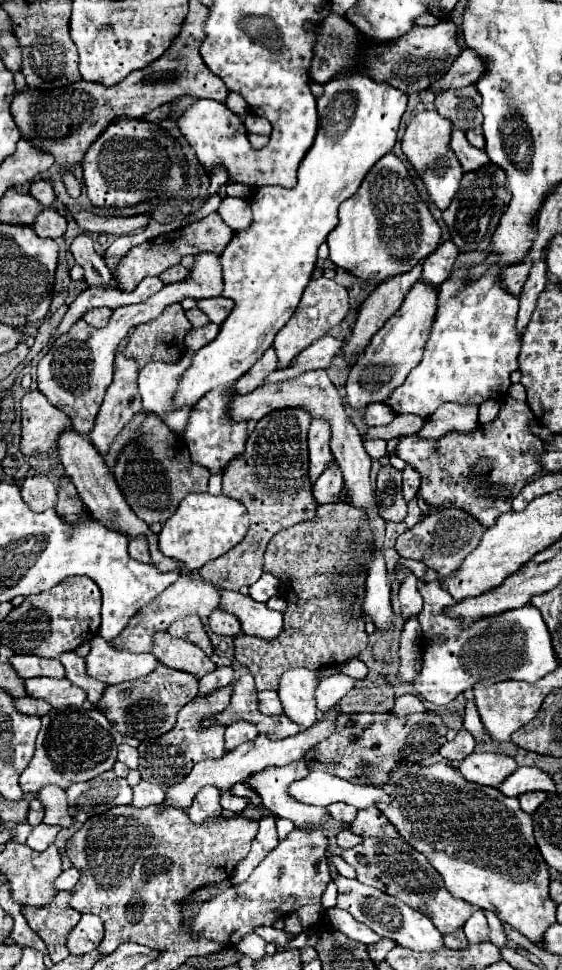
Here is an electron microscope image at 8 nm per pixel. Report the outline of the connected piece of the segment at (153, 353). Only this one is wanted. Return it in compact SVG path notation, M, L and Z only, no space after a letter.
M180 304L164 308L164 312L146 324L140 324L130 334L124 354L136 358L140 368L150 360L176 362L186 352L184 334L192 328Z

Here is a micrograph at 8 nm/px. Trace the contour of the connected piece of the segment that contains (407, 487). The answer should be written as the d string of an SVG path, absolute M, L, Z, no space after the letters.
M406 466L406 468L404 468L404 480L402 480L402 492L404 492L404 498L406 498L406 500L416 498L418 486L420 486L420 474L418 474L412 466Z

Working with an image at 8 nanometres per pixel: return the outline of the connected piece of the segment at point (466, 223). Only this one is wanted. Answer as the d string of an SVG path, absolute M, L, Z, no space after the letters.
M492 162L488 166L482 166L480 170L464 174L456 196L452 198L450 206L442 212L452 242L458 246L460 252L474 252L488 248L492 234L500 222L500 216L508 208L510 196L512 194L506 190L506 172Z

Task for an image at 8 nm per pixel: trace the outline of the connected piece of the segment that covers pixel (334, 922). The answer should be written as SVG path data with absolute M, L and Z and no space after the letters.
M336 906L330 908L330 910L326 910L324 918L326 918L326 922L328 922L332 928L340 930L340 932L346 934L348 938L358 940L358 942L362 942L362 944L366 944L366 946L372 944L372 942L376 942L376 940L380 940L380 936L376 936L374 930L370 930L370 928L364 926L364 924L360 924L360 922L354 920L348 912L344 912L344 910L336 908Z

